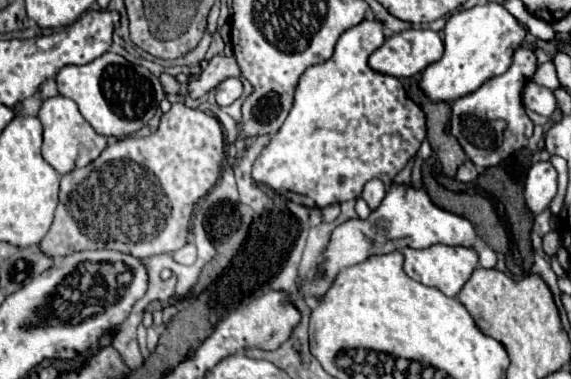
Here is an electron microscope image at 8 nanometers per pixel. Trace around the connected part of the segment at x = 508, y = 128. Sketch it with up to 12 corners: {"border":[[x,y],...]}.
{"border":[[527,48],[505,74],[451,106],[451,134],[479,168],[533,134],[521,92],[537,70]]}

